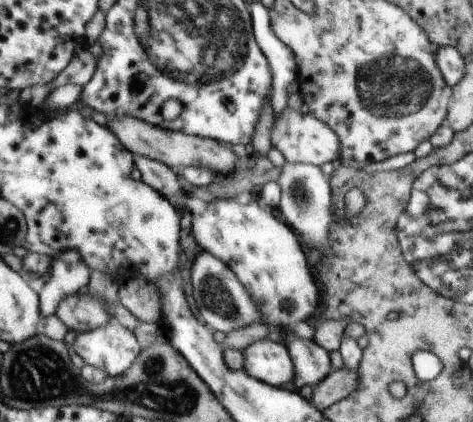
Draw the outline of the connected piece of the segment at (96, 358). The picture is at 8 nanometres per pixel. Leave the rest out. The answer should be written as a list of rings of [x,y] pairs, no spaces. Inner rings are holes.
[[[117,318],[105,327],[78,334],[73,350],[86,364],[105,369],[109,377],[118,378],[132,370],[143,353],[137,335]]]

